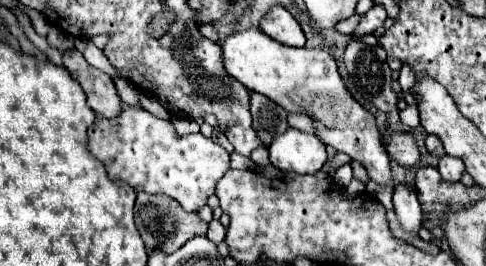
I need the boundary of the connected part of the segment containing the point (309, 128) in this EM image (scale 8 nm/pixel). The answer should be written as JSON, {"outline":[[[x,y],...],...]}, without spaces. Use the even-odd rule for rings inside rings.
{"outline":[[[289,114],[289,126],[301,130],[301,132],[309,132],[309,134],[315,134],[315,126],[313,126],[313,120],[305,114]]]}

